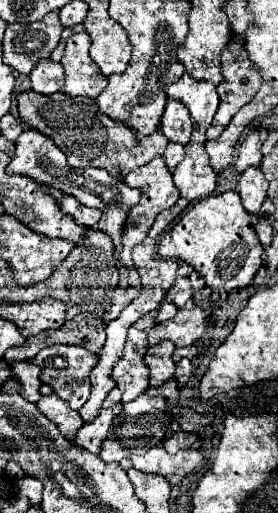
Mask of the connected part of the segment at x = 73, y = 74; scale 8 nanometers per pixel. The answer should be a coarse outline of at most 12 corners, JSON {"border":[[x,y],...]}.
{"border":[[85,32],[67,40],[65,94],[95,100],[107,76],[89,56]]}

